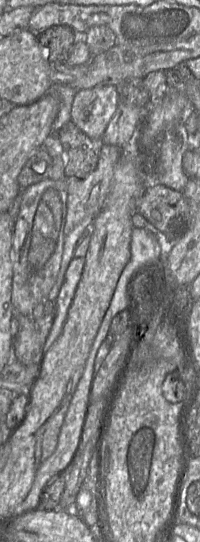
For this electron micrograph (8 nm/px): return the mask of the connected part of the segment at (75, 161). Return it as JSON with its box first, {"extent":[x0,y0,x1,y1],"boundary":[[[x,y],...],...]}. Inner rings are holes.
{"extent":[59,120,103,178],"boundary":[[[72,120],[60,129],[59,139],[65,150],[67,178],[85,178],[96,169],[103,139],[90,138]]]}

